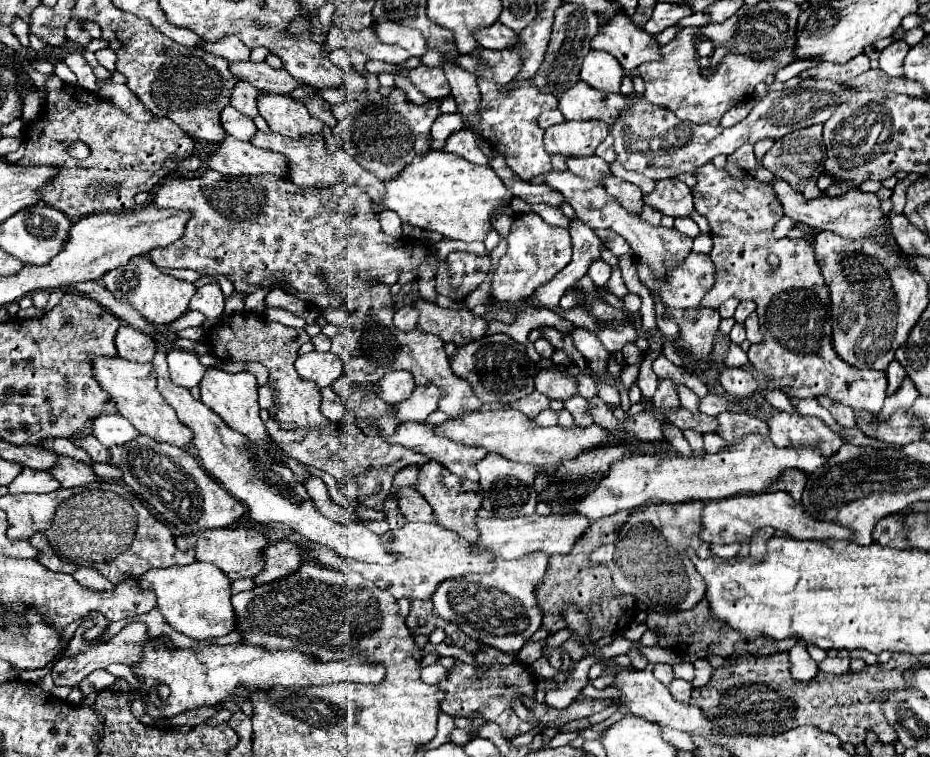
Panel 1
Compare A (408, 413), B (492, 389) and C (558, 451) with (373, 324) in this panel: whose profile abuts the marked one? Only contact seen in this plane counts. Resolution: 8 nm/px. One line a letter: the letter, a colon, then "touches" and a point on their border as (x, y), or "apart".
A: touches (438, 387)
B: touches (464, 379)
C: touches (466, 412)

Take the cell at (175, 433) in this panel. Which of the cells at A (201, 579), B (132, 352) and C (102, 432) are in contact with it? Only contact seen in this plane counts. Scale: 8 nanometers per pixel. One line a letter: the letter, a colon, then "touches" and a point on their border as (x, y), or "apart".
A: apart
B: touches (132, 360)
C: touches (128, 421)

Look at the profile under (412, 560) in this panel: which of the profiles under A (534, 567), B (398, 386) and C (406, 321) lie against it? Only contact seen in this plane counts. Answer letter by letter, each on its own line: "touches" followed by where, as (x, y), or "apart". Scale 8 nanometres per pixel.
A: touches (462, 577)
B: apart
C: apart

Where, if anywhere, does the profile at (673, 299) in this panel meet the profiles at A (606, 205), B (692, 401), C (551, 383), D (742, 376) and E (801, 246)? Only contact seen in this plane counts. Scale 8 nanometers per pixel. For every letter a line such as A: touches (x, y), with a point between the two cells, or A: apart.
A: touches (666, 270)
B: apart
C: apart
D: apart
E: touches (713, 281)

